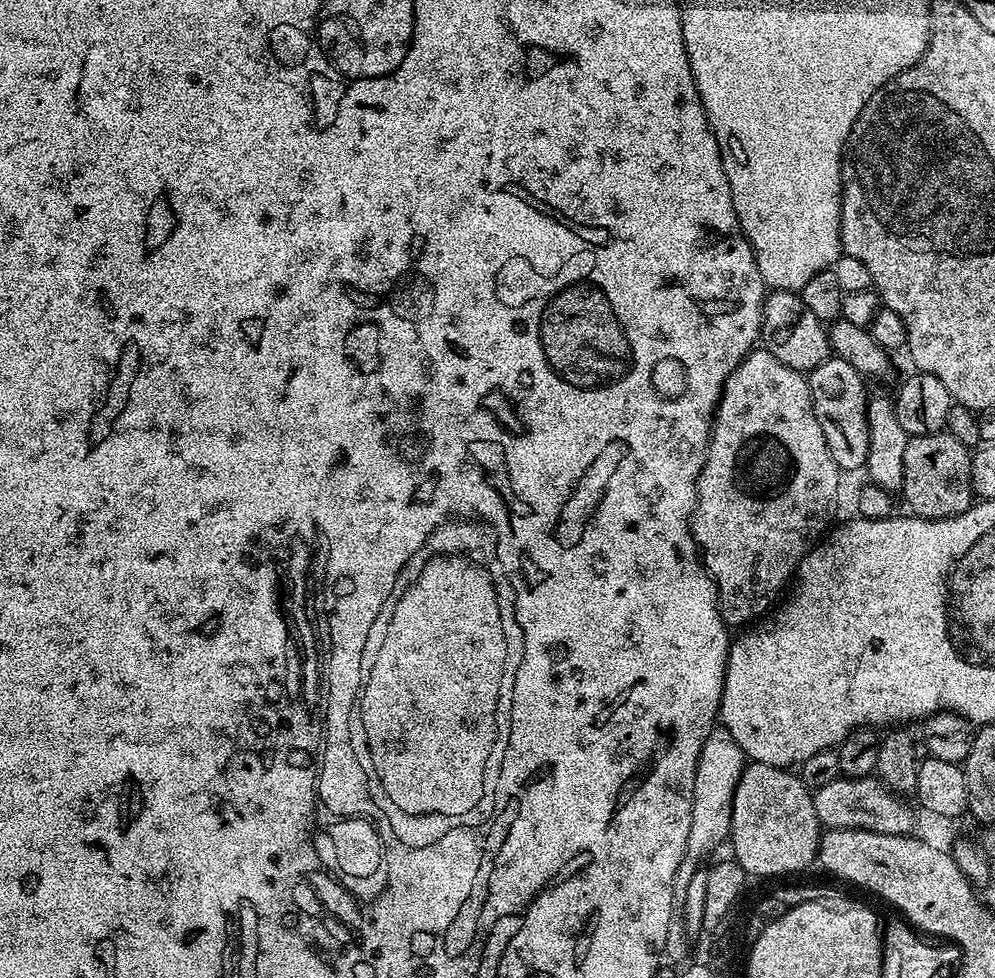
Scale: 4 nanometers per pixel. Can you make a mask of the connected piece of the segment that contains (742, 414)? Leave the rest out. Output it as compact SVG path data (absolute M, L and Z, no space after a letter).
M749 352L730 374L716 406L708 451L696 480L696 508L692 511L692 536L704 568L716 584L720 616L725 624L751 625L777 603L776 595L785 591L800 559L812 551L833 523L832 515L840 500L840 476L842 469L830 458L822 426L818 426L812 409L805 373L782 366L769 352Z

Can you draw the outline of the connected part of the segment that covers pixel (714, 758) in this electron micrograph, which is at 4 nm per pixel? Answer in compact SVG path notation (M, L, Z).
M717 726L713 728L712 733L706 738L702 746L702 754L696 763L696 773L694 774L694 798L692 799L692 821L690 822L690 838L688 839L688 855L685 856L682 866L676 875L676 896L682 897L686 894L686 886L690 883L690 878L698 871L699 862L703 856L708 856L720 843L729 839L732 830L732 799L734 790L738 786L738 778L744 772L746 767L746 757L734 742L734 738L724 727Z

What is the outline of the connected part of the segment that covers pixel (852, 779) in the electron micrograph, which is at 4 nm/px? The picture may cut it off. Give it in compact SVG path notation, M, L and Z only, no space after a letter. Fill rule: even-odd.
M841 775L834 782L826 782L826 786L815 789L812 798L814 810L825 829L857 828L895 836L907 836L915 826L916 812L904 800L907 799L888 789L875 775Z

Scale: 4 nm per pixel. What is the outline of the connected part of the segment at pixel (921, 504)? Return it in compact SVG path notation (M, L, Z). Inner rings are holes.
M947 430L913 436L906 442L906 454L902 457L902 478L904 487L902 497L908 503L907 511L914 516L921 516L923 520L945 520L951 516L962 514L974 503L970 466L972 465L972 452L958 438L954 438Z

